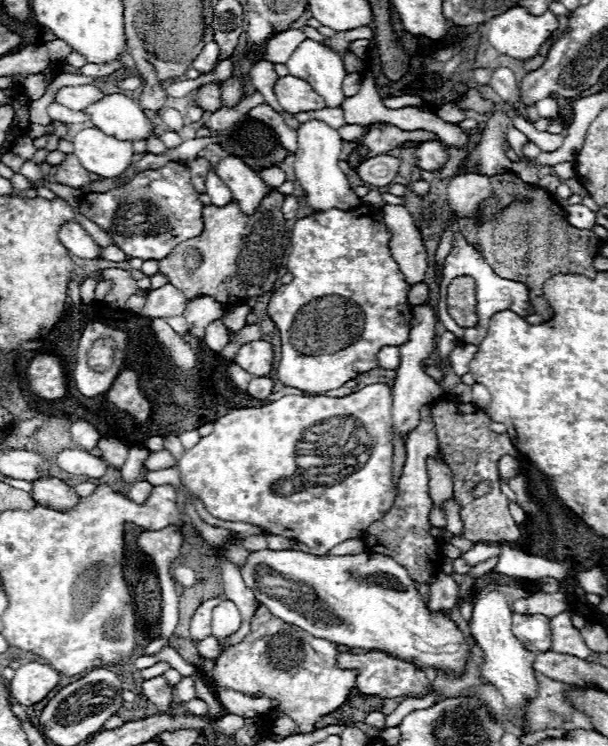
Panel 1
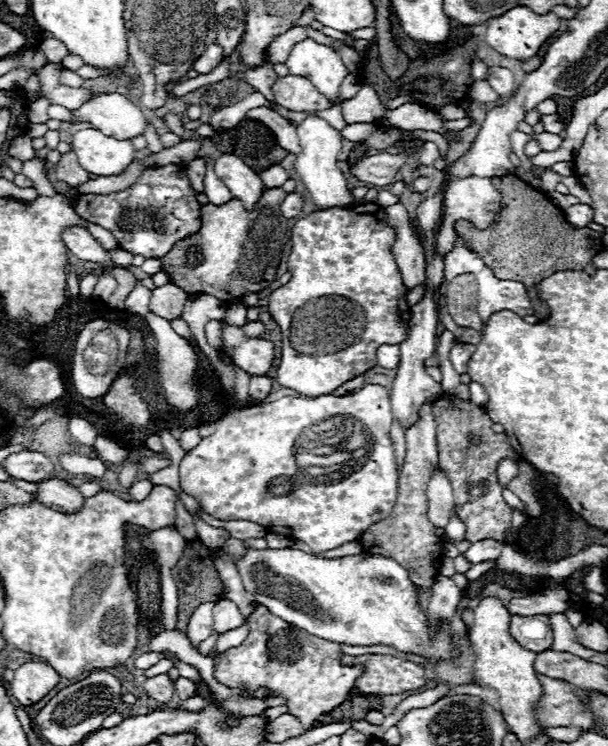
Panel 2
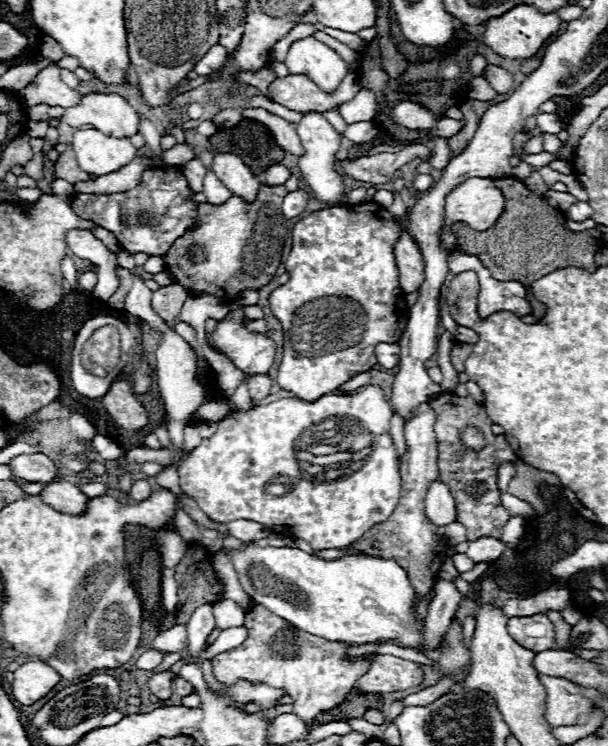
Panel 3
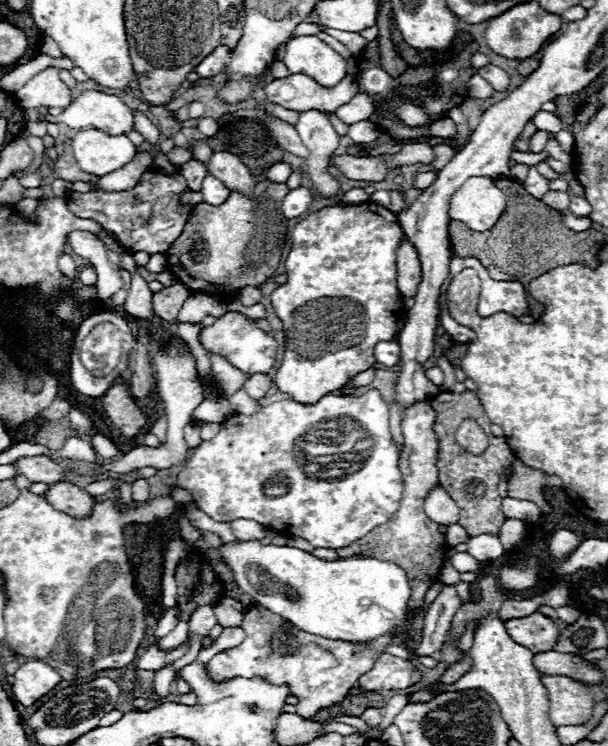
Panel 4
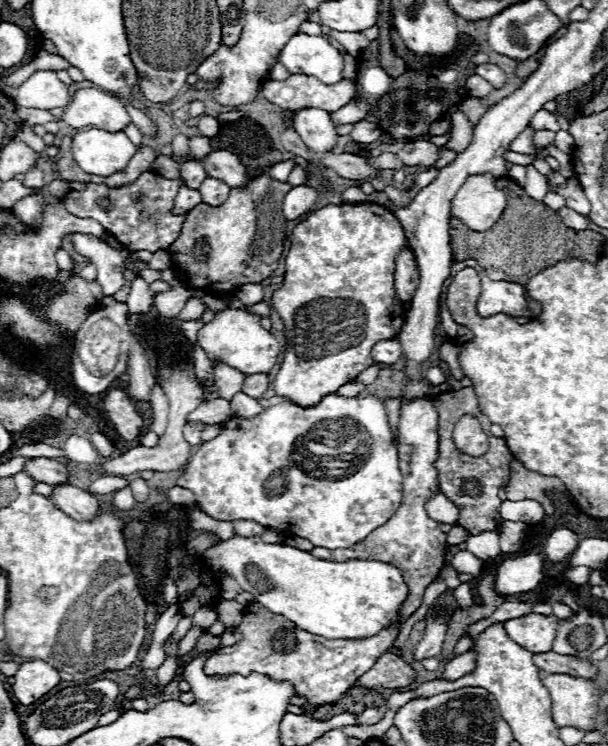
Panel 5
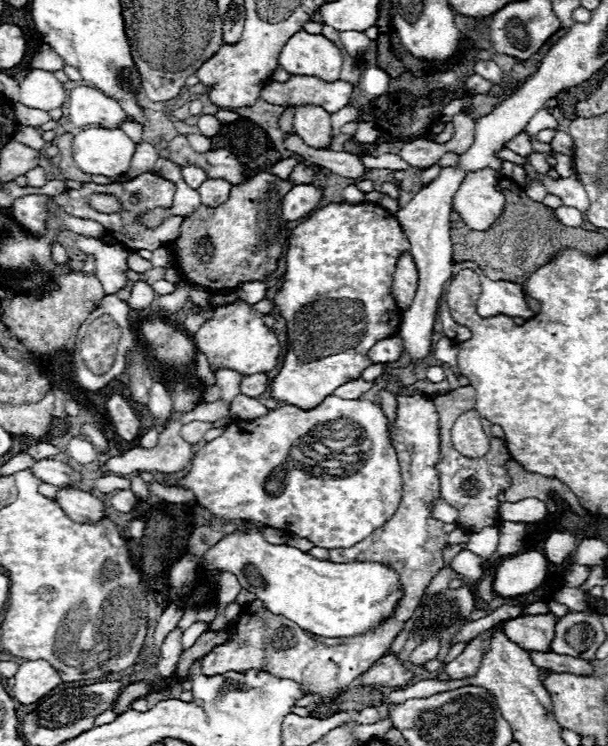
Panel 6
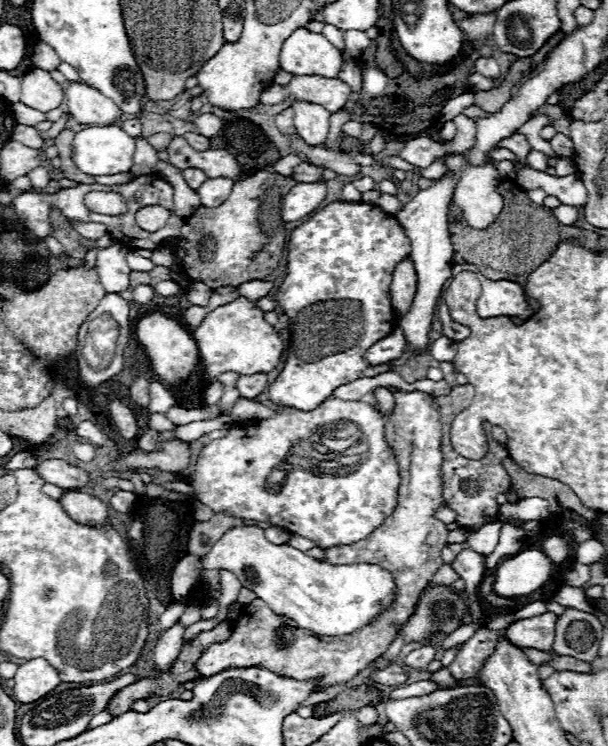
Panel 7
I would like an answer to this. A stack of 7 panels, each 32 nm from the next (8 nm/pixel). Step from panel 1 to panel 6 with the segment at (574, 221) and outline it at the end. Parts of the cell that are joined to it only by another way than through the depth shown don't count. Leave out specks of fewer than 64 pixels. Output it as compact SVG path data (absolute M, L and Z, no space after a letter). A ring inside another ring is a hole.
M538 174L538 180L544 184L546 192L558 196L564 202L564 206L572 206L572 208L580 210L582 214L586 212L588 196L576 174L568 176L568 178L560 178L560 180L550 178L548 174Z

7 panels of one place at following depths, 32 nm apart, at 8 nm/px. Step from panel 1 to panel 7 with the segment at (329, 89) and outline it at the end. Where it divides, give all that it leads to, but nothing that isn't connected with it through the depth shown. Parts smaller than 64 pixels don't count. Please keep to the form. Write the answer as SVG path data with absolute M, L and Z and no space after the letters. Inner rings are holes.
M296 28L280 50L280 68L294 76L320 74L336 78L342 68L342 52L322 34L308 28Z

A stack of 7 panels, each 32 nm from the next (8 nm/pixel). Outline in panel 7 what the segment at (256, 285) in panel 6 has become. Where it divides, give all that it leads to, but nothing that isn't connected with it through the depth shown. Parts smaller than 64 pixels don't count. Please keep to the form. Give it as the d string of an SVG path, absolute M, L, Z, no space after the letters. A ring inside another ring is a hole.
M254 280L254 282L246 282L246 284L238 286L238 292L240 292L240 296L246 296L250 300L260 300L262 296L270 294L273 286L274 283L271 281Z

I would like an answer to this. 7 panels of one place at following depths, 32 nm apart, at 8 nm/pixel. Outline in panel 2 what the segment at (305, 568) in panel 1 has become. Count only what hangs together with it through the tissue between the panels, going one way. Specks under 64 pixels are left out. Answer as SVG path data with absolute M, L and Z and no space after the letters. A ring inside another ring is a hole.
M246 548L246 554L236 562L236 570L240 572L240 578L242 578L242 584L244 584L246 592L250 592L256 598L256 604L266 606L274 616L278 616L278 618L294 624L300 630L306 630L312 636L318 636L318 638L324 638L324 640L330 640L330 642L338 642L338 644L348 644L348 646L386 644L386 646L394 646L394 648L398 648L402 652L416 652L416 654L428 658L430 662L438 662L440 658L448 658L450 652L454 650L452 640L450 640L450 626L444 626L444 630L438 632L438 636L436 636L434 642L428 640L428 624L426 624L426 616L420 612L420 606L418 606L418 592L416 592L414 584L410 582L406 568L402 568L398 562L394 562L390 558L370 556L370 554L362 552L362 554L356 554L356 556L344 556L344 558L330 558L328 560L328 558L320 558L320 556L314 556L314 554L306 554L306 552L296 550L296 548L264 548L264 550Z

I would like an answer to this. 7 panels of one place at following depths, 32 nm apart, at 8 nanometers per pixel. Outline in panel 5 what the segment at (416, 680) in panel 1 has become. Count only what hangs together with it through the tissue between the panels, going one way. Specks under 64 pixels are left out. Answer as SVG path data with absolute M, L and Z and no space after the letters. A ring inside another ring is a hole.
M382 654L378 662L360 676L360 686L364 688L404 688L410 686L416 678L416 672L396 654Z

